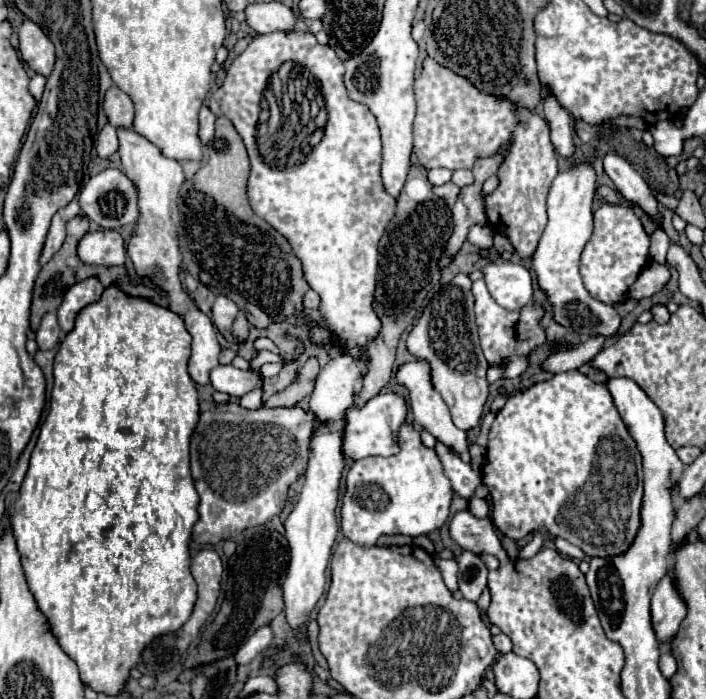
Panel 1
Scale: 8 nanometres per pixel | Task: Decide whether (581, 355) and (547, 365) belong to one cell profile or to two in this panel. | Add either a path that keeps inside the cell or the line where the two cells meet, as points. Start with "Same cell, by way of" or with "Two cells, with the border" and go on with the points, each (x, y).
Same cell, by way of (564, 357)

